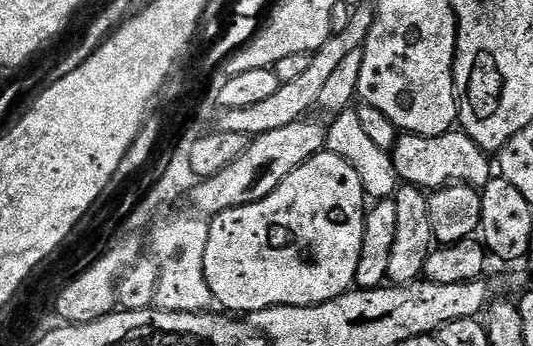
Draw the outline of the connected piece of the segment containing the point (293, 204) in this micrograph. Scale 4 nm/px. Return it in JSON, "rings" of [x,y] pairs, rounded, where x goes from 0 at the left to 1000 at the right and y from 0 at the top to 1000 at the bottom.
{"rings":[[[589,445],[565,474],[497,578],[424,607],[394,633],[383,792],[402,870],[420,899],[469,913],[514,884],[600,884],[666,827],[670,751],[685,682],[685,564],[677,509],[640,451]]]}

